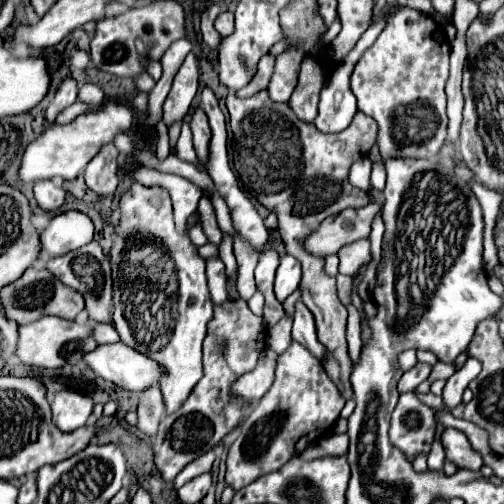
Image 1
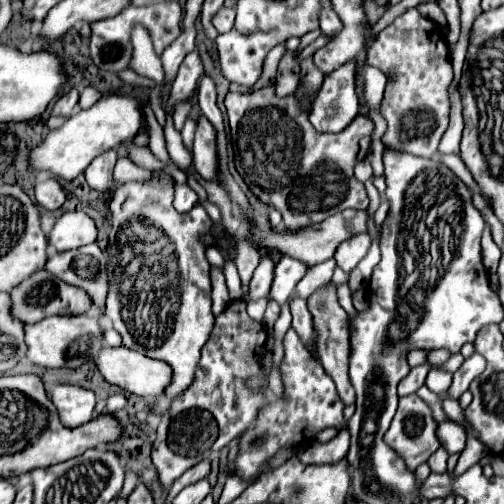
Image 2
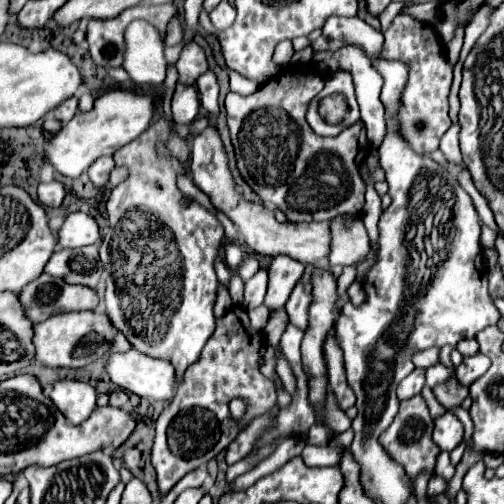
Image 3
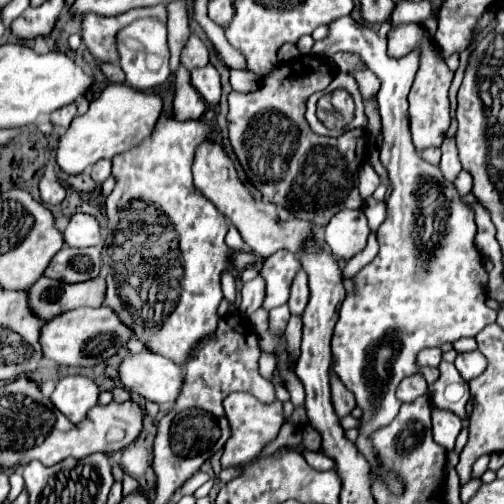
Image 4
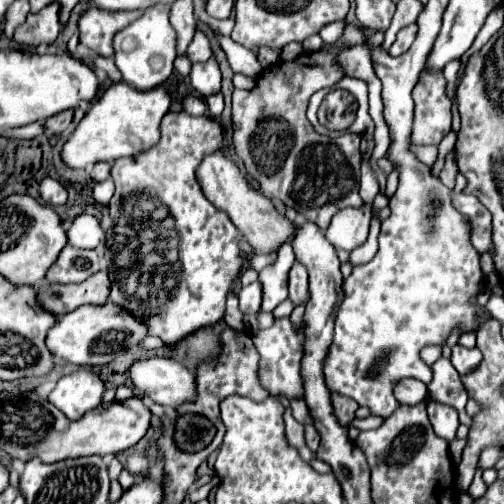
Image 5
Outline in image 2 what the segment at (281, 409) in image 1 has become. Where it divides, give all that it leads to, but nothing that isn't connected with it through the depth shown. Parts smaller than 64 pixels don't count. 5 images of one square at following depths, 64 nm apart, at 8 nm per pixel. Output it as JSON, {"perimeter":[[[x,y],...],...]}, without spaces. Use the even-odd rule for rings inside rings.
{"perimeter":[[[292,328],[284,336],[284,360],[280,364],[282,380],[284,380],[284,398],[272,400],[266,404],[264,412],[260,412],[256,424],[244,432],[240,454],[232,462],[232,468],[240,478],[256,478],[260,474],[262,464],[274,456],[282,446],[300,448],[314,438],[314,434],[322,428],[346,428],[346,418],[342,414],[344,404],[336,396],[336,388],[332,378],[324,372],[322,364],[306,352],[300,336],[292,332]]]}

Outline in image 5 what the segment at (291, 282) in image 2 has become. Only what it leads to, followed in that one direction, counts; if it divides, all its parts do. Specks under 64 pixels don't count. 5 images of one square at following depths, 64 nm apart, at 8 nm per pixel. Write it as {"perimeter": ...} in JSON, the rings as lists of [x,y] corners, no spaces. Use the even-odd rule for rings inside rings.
{"perimeter":[[[290,242],[282,244],[278,250],[278,260],[272,268],[260,274],[262,284],[262,312],[272,312],[280,302],[288,298],[288,270],[294,264],[294,252]]]}

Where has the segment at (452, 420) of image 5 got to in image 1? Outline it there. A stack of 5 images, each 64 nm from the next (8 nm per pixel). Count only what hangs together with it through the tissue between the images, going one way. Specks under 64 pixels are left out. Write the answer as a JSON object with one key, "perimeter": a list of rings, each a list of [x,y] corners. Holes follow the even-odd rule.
{"perimeter":[[[444,428],[440,442],[446,450],[446,460],[452,460],[458,468],[480,470],[484,465],[481,455],[472,450],[464,432],[460,432],[456,428]]]}

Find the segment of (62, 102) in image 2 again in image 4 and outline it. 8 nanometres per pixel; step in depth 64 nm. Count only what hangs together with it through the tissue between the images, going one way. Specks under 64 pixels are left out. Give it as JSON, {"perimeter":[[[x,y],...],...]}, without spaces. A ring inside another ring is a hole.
{"perimeter":[[[70,104],[68,108],[60,108],[60,112],[52,112],[50,122],[56,128],[68,128],[70,122],[74,120],[74,116],[76,116],[76,104]]]}

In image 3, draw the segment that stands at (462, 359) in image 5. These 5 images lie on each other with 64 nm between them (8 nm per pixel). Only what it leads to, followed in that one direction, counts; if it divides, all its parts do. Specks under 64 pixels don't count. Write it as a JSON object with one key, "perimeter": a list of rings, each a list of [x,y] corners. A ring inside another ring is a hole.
{"perimeter":[[[484,354],[466,356],[460,366],[456,366],[456,376],[464,386],[470,386],[476,378],[480,378],[490,368],[490,360]]]}

